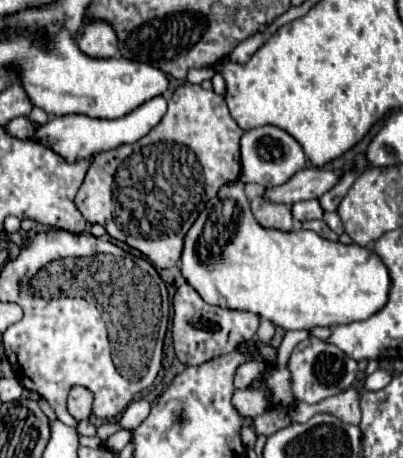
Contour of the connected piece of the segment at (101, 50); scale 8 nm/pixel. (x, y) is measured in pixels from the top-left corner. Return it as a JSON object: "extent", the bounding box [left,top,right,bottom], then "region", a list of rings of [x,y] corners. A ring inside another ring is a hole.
{"extent":[77,22,119,58],"region":[[[87,22],[77,46],[91,58],[113,58],[119,54],[115,30],[111,30],[107,22]]]}

